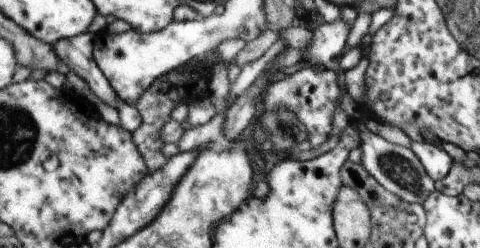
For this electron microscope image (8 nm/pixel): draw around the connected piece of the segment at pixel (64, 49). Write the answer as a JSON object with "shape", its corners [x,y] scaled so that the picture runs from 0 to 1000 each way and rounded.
{"shape":[[[171,133],[108,181],[121,242],[181,335],[192,383],[215,423],[240,440],[240,383],[227,331],[194,246],[192,141]]]}

